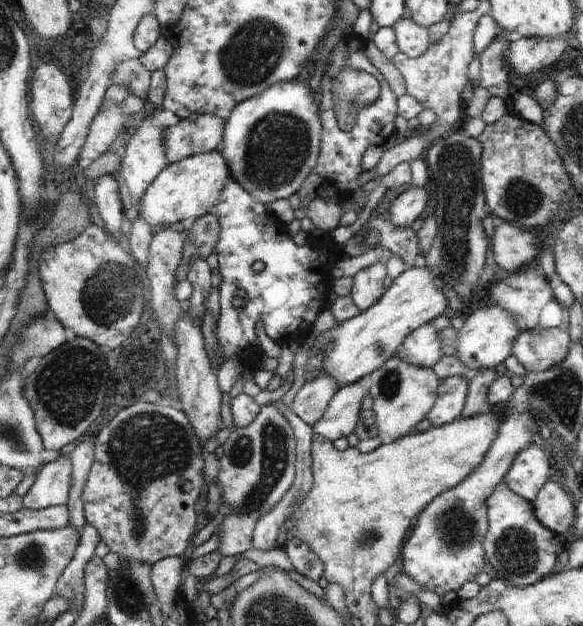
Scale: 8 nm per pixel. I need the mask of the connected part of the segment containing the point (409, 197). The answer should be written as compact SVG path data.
M411 184L388 205L388 220L392 226L410 227L426 208L428 194L423 188Z

